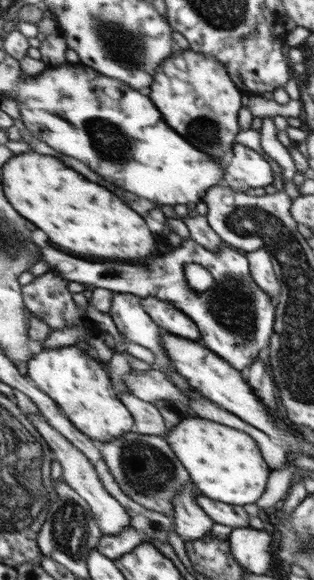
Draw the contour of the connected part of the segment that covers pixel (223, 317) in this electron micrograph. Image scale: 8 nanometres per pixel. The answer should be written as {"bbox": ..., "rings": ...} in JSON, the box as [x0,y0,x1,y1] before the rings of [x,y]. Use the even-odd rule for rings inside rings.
{"bbox":[38,237,275,371],"rings":[[[189,237],[184,240],[183,243],[173,250],[173,253],[169,253],[169,255],[165,255],[165,257],[155,257],[155,259],[151,259],[151,263],[147,263],[147,265],[123,265],[123,263],[91,263],[91,261],[85,261],[85,259],[77,259],[77,257],[71,257],[71,255],[65,255],[65,253],[61,253],[61,251],[57,251],[57,249],[53,249],[53,247],[47,247],[47,249],[41,249],[43,251],[43,259],[38,257],[40,260],[49,261],[51,265],[53,265],[53,269],[49,268],[49,271],[57,271],[57,273],[61,273],[61,275],[65,279],[71,279],[71,281],[79,281],[79,283],[85,283],[85,285],[97,285],[97,288],[105,288],[110,289],[111,291],[118,293],[133,293],[133,295],[138,295],[143,298],[159,298],[160,300],[173,302],[183,313],[191,316],[191,319],[195,321],[195,324],[198,325],[199,329],[202,331],[202,339],[208,348],[211,348],[211,351],[214,351],[217,355],[222,356],[223,359],[226,359],[235,369],[239,371],[243,371],[245,367],[250,367],[252,363],[258,359],[259,355],[261,355],[261,351],[267,349],[269,347],[269,343],[271,343],[271,335],[273,335],[273,325],[275,325],[275,304],[272,300],[272,297],[268,294],[267,290],[263,290],[262,287],[255,281],[254,275],[250,270],[250,260],[247,258],[247,254],[243,253],[240,250],[237,250],[233,247],[223,248],[222,250],[216,251],[214,254],[212,251],[209,251],[206,247],[203,247],[200,243],[197,243],[193,238]],[[188,263],[198,263],[203,267],[206,267],[213,275],[215,286],[207,289],[207,291],[197,291],[193,289],[191,285],[189,285],[189,280],[187,279],[185,268]]]}

